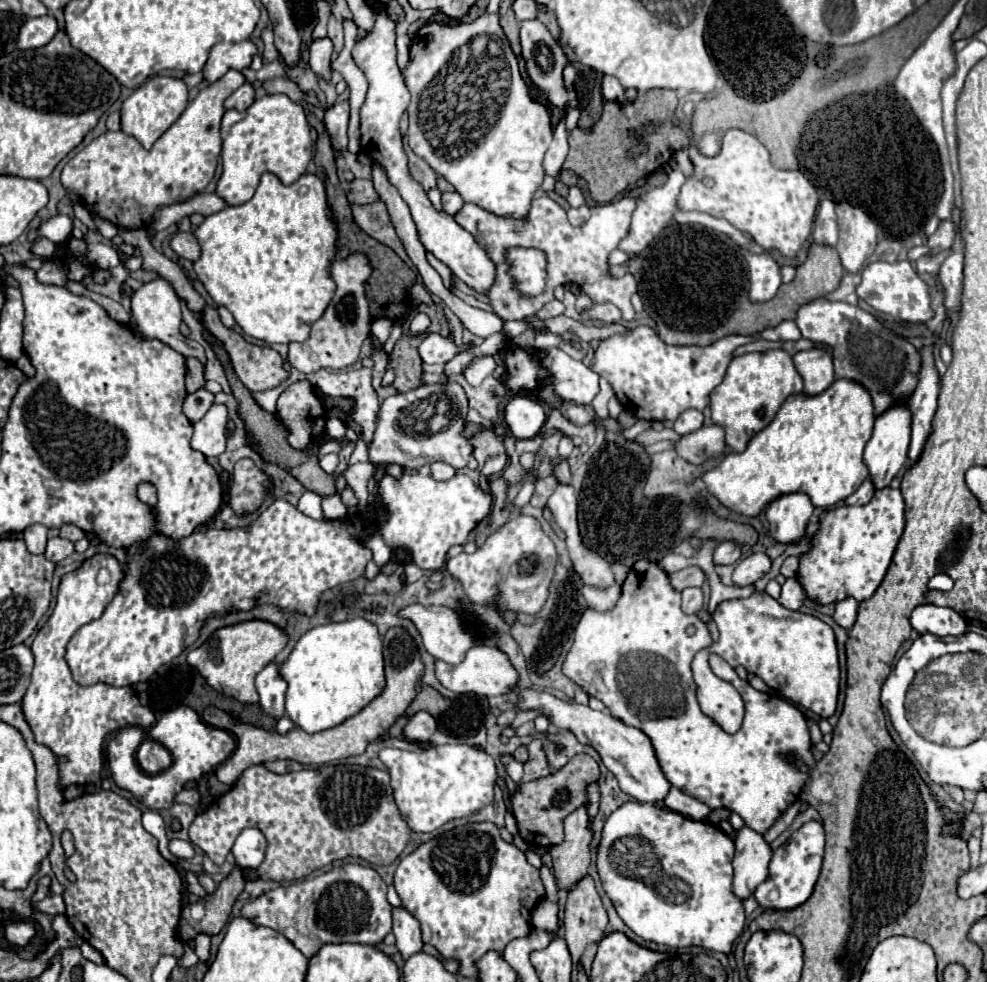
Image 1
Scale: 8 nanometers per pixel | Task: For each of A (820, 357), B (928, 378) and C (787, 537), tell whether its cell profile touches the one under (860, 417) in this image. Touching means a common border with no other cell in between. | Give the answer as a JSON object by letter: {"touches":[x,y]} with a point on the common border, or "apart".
{"A":{"touches":[820,392]},"B":"apart","C":{"touches":[791,493]}}

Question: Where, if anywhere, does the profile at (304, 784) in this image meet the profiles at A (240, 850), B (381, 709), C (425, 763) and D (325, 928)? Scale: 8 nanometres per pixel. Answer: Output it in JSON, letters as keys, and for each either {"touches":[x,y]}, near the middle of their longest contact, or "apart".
{"A":{"touches":[264,839]},"B":{"touches":[322,764]},"C":{"touches":[395,802]},"D":{"touches":[308,876]}}

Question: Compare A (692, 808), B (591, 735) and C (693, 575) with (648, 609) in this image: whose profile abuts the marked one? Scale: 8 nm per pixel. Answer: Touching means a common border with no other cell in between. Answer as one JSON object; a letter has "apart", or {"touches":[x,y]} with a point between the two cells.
{"A":{"touches":[692,797]},"B":{"touches":[649,740]},"C":{"touches":[671,584]}}

